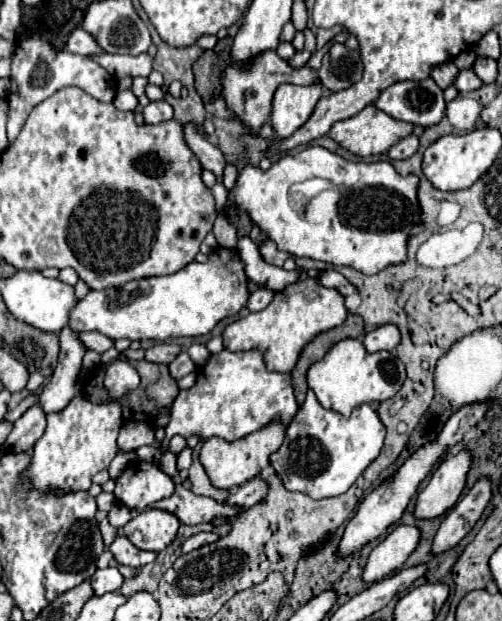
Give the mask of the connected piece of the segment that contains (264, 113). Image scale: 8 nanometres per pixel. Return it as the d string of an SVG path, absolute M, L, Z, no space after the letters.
M265 50L247 62L235 62L235 64L227 66L227 70L223 74L223 92L225 92L229 108L237 114L237 118L243 120L245 124L249 124L251 132L257 134L261 130L261 126L269 120L267 116L269 116L273 92L283 82L313 84L313 82L317 82L317 72L309 70L309 68L293 70L283 58L279 58L275 54L275 50Z

